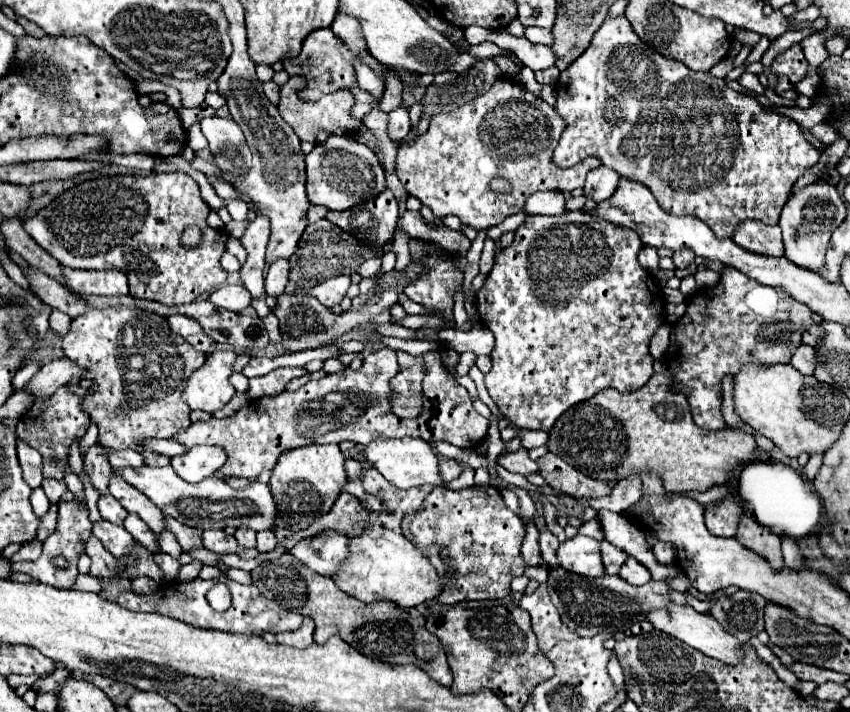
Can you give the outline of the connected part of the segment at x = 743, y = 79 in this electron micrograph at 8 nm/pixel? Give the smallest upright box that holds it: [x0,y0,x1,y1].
[738,73,765,95]

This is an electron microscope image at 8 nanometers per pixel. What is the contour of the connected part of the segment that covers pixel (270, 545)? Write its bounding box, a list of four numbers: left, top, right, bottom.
[256,531,276,551]

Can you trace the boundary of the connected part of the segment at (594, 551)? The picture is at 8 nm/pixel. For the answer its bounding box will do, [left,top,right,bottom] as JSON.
[556,533,604,577]

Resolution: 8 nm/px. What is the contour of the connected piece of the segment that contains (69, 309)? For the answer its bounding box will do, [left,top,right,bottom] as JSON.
[22,265,88,319]

